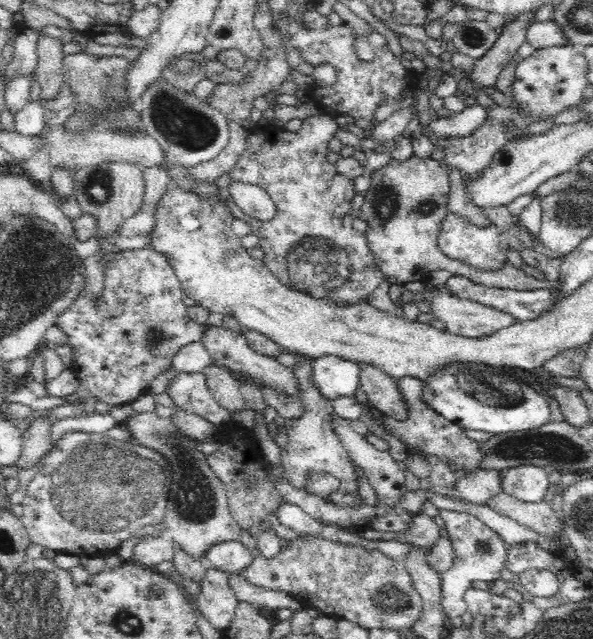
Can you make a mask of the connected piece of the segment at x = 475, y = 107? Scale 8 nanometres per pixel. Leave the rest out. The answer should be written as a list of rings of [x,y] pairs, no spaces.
[[[471,102],[462,111],[452,113],[448,118],[432,119],[429,123],[429,130],[438,138],[468,137],[476,129],[479,129],[488,117],[486,102]]]

